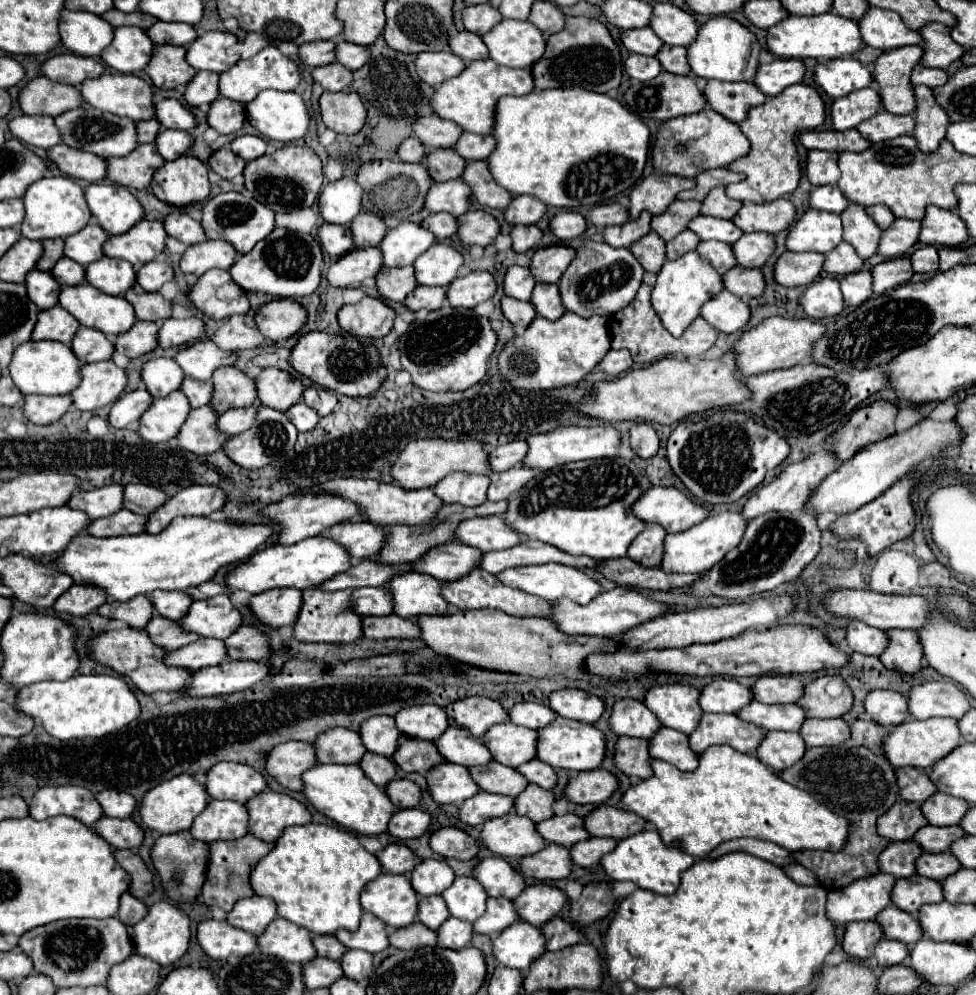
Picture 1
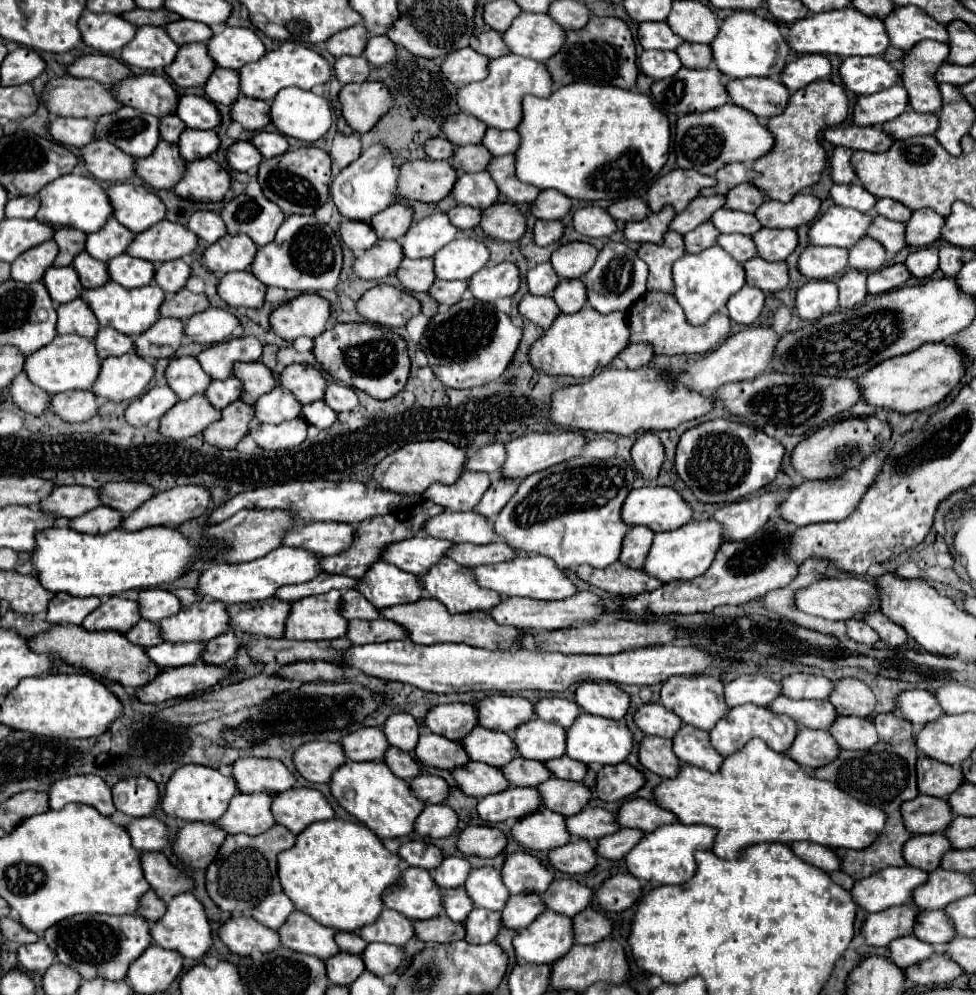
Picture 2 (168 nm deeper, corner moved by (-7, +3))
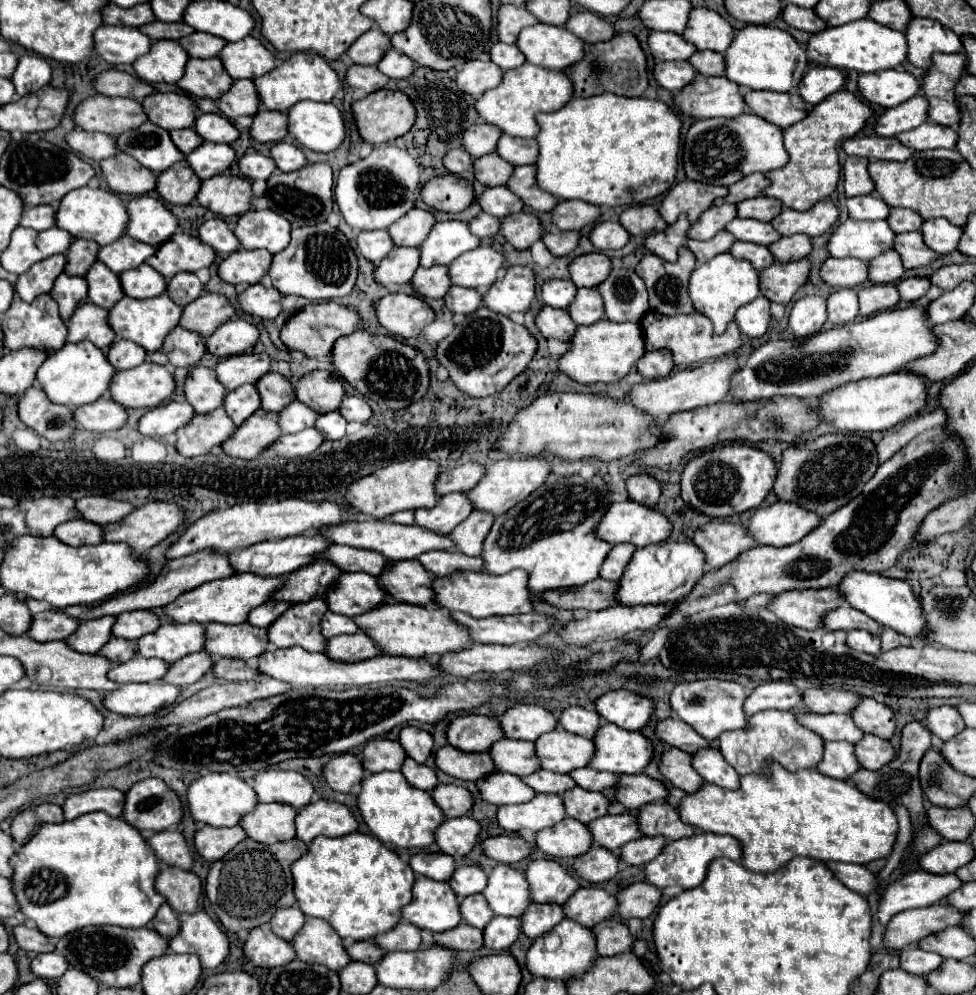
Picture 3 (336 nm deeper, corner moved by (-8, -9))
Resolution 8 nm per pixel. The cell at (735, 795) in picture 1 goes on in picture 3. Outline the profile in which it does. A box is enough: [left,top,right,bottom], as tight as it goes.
[678,762,898,872]

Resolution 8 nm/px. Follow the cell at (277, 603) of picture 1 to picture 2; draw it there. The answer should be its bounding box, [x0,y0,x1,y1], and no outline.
[227,598,291,638]

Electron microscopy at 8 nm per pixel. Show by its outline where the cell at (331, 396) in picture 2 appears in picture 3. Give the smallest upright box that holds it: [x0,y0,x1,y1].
[338,396,372,422]

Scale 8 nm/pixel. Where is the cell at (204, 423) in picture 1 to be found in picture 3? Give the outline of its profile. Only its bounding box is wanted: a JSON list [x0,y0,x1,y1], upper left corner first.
[222,410,280,458]

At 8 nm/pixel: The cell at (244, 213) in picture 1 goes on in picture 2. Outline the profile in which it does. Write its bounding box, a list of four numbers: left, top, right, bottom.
[221,194,285,246]

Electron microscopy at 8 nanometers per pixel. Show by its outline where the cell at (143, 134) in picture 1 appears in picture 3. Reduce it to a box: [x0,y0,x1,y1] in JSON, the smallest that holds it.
[170,128,202,154]

